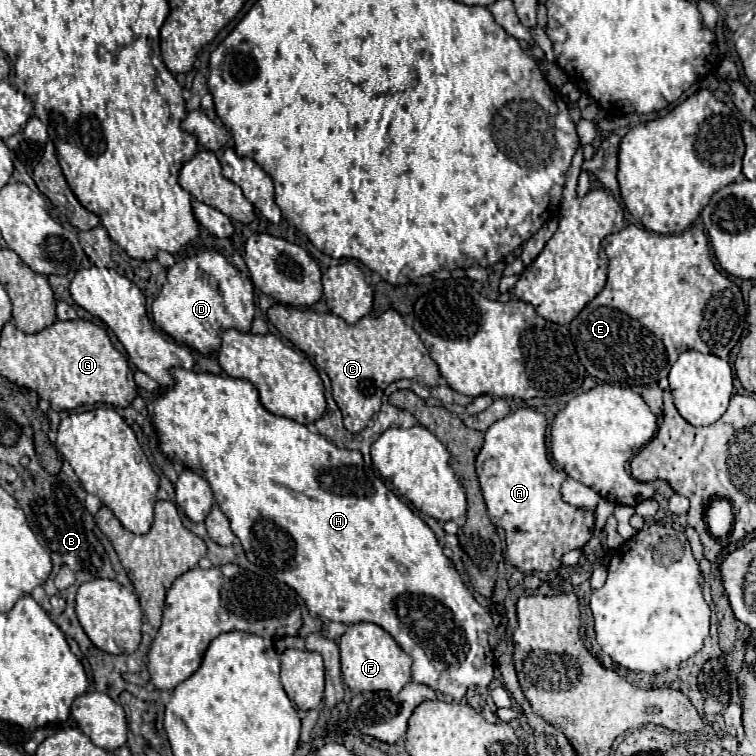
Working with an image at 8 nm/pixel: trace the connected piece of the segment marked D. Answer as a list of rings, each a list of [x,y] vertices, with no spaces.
[[[198,247],[194,251],[182,253],[176,259],[176,263],[166,269],[166,283],[160,295],[156,297],[156,301],[152,303],[152,315],[154,315],[154,323],[178,343],[186,343],[188,347],[200,353],[210,353],[220,345],[220,337],[218,337],[220,329],[234,327],[244,333],[250,331],[250,323],[254,319],[254,287],[252,281],[244,277],[234,265],[230,265],[222,253],[214,249]]]

